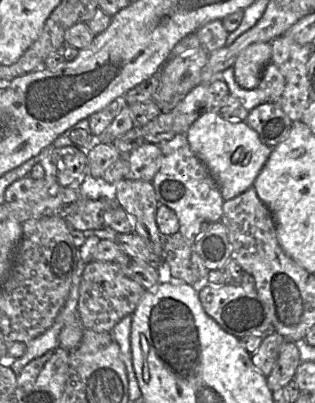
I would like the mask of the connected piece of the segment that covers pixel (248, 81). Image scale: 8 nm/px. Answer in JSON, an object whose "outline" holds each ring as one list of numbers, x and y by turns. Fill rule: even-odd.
{"outline":[[257,42,247,46,233,64,236,82,245,89,256,88,264,68,271,61,271,56,270,42]]}

